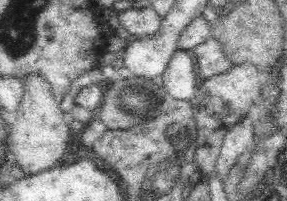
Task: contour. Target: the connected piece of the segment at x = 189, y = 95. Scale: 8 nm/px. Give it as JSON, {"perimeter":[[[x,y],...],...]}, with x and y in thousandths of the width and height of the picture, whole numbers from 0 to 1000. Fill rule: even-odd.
{"perimeter":[[[620,244],[564,363],[575,463],[603,493],[666,502],[683,468],[679,343],[659,264]]]}

